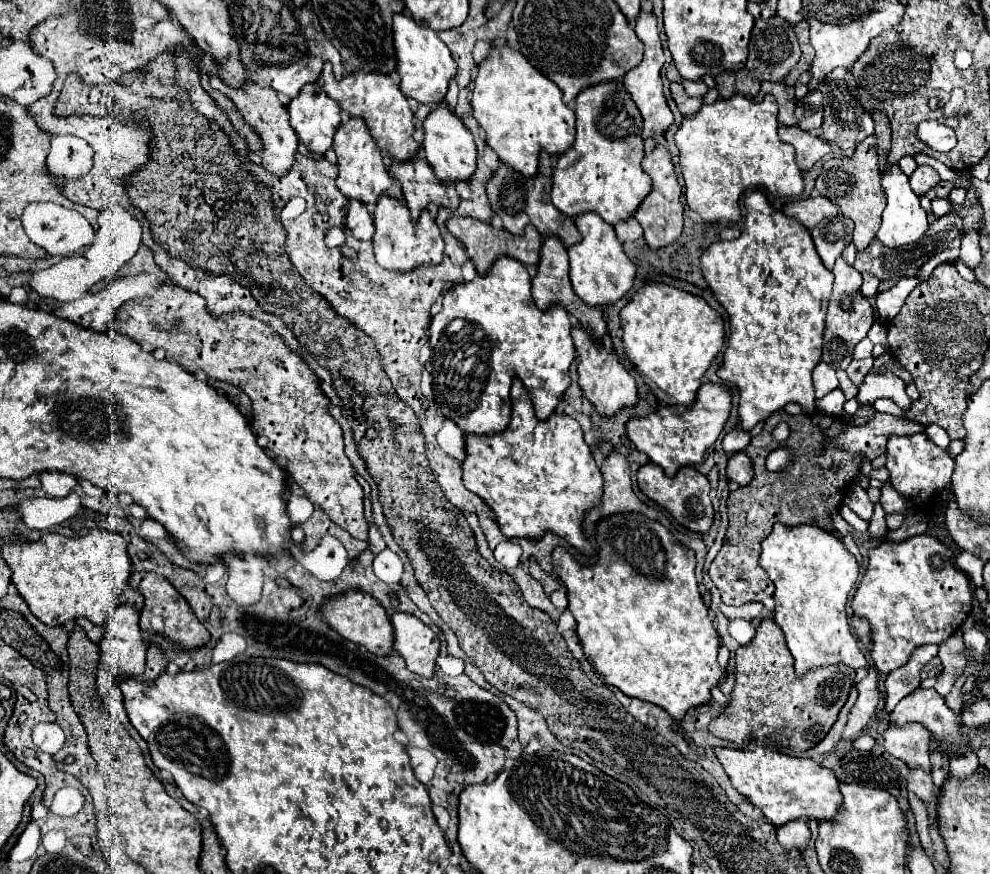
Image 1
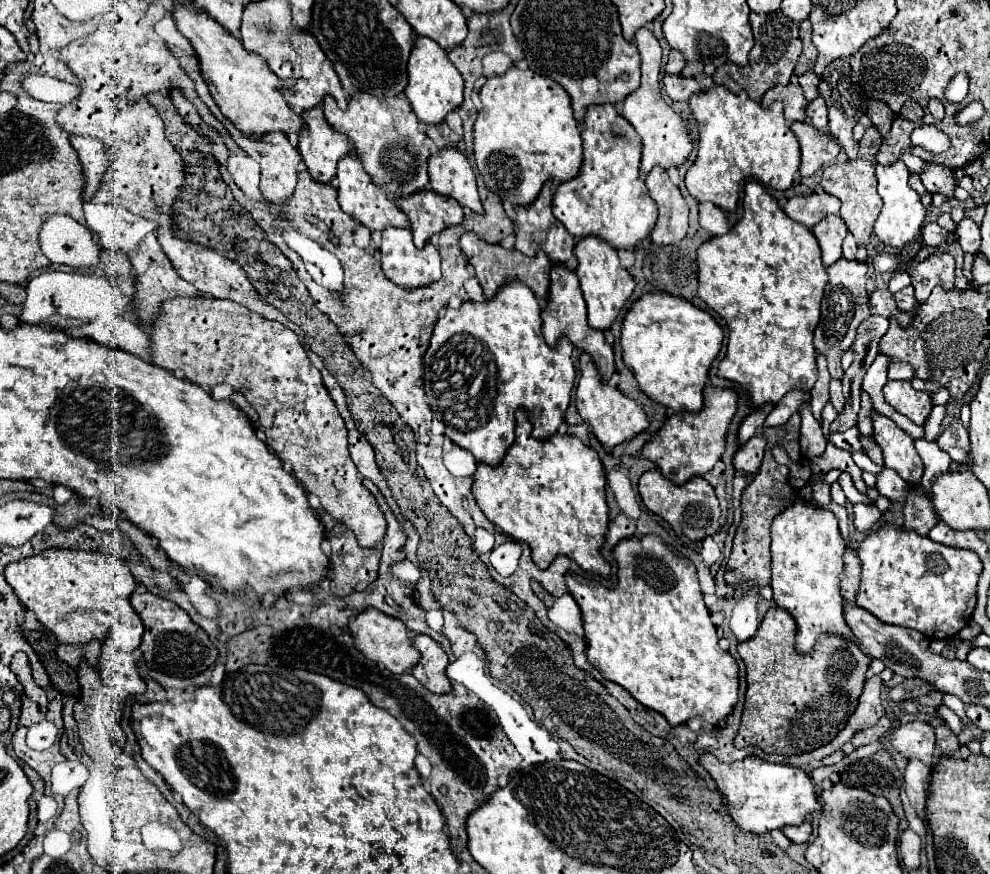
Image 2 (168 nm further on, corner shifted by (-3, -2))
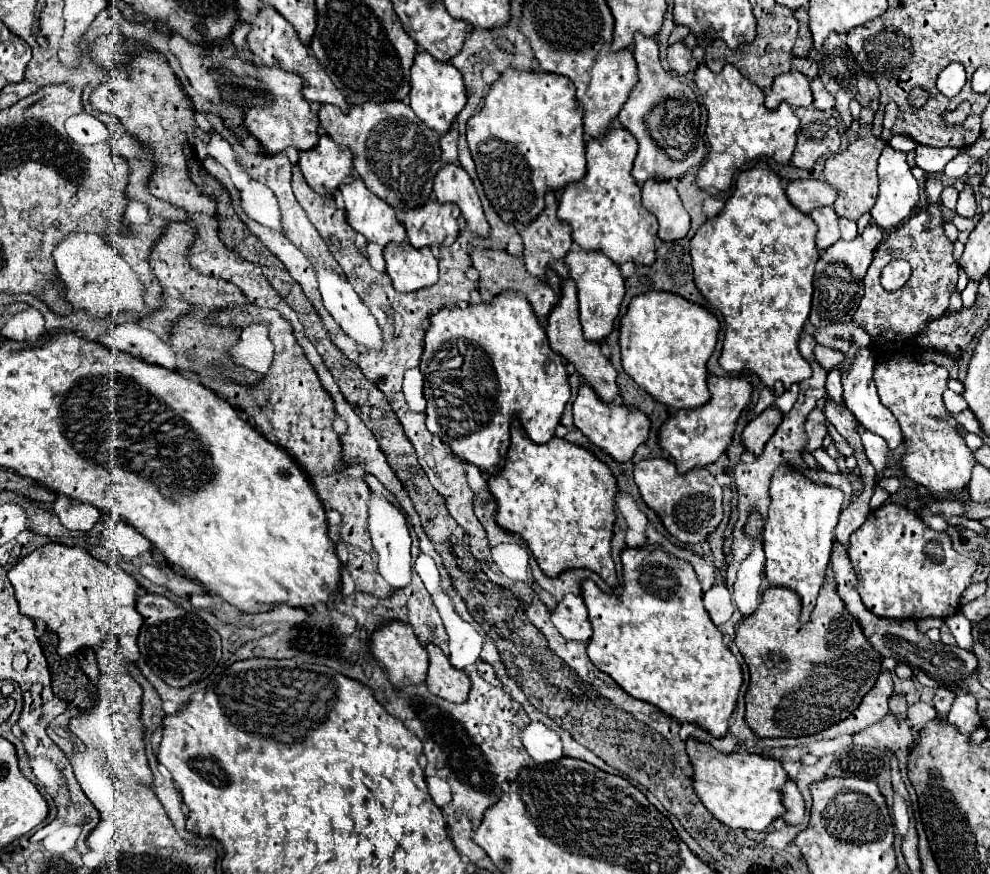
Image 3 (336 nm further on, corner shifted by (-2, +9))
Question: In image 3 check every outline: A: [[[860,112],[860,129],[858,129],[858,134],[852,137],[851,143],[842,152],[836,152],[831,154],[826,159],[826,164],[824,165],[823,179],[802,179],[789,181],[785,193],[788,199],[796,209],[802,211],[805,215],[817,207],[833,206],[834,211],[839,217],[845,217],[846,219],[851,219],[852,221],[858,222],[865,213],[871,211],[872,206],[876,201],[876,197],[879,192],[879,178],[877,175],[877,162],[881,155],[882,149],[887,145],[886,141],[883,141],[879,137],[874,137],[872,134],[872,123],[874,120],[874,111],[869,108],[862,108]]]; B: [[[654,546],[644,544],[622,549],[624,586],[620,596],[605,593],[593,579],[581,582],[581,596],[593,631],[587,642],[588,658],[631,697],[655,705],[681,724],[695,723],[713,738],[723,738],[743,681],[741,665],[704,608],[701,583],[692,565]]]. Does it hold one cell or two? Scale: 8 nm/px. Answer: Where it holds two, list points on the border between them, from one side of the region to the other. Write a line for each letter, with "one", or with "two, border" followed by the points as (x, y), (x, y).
A: two, border (823, 179), (836, 191), (833, 205)
B: one

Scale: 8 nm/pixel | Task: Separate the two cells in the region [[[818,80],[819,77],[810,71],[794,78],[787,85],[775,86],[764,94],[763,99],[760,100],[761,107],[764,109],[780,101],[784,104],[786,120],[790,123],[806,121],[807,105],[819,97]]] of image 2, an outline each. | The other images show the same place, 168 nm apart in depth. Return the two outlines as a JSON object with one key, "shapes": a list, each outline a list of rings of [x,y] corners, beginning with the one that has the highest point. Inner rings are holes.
{"shapes":[[[[813,71],[805,72],[805,74],[801,74],[794,78],[796,83],[801,85],[801,88],[804,90],[805,98],[808,102],[812,102],[815,98],[819,97],[818,92],[818,80],[819,77],[813,73]]],[[[795,79],[787,85],[778,85],[767,90],[760,104],[764,109],[772,106],[776,101],[784,104],[784,115],[790,123],[808,119],[806,109],[810,102],[806,100],[803,88],[796,83]]]]}

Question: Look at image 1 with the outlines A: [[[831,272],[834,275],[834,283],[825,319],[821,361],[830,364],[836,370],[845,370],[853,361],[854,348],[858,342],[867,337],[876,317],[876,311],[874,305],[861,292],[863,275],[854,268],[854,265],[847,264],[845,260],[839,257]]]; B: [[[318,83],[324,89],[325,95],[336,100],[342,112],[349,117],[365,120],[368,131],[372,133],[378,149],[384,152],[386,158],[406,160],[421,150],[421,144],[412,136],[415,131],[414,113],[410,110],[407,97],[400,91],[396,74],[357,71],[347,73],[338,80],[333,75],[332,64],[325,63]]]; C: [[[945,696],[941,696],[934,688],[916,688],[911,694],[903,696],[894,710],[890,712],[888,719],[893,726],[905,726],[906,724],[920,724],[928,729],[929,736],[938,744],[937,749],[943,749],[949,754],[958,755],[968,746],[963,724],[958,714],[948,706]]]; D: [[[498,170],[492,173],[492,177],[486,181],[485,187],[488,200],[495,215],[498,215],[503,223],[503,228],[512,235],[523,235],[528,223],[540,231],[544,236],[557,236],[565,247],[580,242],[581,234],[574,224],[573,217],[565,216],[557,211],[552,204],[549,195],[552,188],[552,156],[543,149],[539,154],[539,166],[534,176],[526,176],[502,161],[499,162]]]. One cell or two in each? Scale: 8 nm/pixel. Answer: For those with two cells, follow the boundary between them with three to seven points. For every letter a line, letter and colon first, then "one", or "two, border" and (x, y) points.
A: one
B: one
C: one
D: one

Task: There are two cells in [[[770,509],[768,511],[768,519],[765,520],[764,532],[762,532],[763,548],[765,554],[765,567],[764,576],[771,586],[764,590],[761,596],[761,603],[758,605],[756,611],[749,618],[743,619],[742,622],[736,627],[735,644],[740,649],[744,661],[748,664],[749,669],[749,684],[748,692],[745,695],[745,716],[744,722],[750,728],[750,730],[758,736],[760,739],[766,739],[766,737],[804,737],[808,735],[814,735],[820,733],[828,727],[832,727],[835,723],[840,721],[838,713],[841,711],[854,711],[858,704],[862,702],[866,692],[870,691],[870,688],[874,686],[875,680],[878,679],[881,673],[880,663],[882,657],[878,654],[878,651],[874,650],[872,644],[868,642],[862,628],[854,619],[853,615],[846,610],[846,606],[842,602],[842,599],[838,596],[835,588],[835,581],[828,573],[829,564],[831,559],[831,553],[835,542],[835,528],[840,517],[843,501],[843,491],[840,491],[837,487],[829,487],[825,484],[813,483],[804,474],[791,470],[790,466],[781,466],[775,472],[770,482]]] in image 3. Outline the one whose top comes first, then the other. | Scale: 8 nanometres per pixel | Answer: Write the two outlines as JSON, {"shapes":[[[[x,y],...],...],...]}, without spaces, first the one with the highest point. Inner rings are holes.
{"shapes":[[[[781,466],[770,482],[770,509],[762,532],[765,554],[764,576],[771,586],[794,591],[799,597],[802,624],[809,621],[817,595],[829,575],[835,528],[840,517],[843,491],[837,487],[813,483],[804,474]]],[[[827,575],[825,580],[825,586],[822,586],[819,595],[817,595],[817,602],[812,610],[809,621],[806,624],[802,624],[799,618],[801,612],[801,606],[799,602],[799,597],[794,593],[794,591],[785,590],[782,587],[769,586],[764,590],[761,596],[761,603],[758,605],[756,611],[749,618],[743,619],[742,622],[736,627],[736,638],[735,644],[740,649],[739,652],[742,653],[744,661],[748,664],[749,669],[749,684],[748,692],[745,695],[745,716],[744,722],[750,728],[750,730],[758,736],[760,739],[766,739],[766,737],[804,737],[808,735],[814,735],[815,733],[820,733],[828,727],[832,727],[835,723],[840,721],[838,713],[841,711],[854,711],[858,704],[862,702],[866,692],[870,691],[870,688],[874,686],[875,680],[878,679],[881,673],[880,663],[882,657],[878,654],[878,651],[874,650],[872,644],[868,642],[862,628],[854,619],[853,615],[846,610],[846,606],[842,602],[842,599],[838,596],[837,590],[835,588],[835,581],[830,575]]]]}

